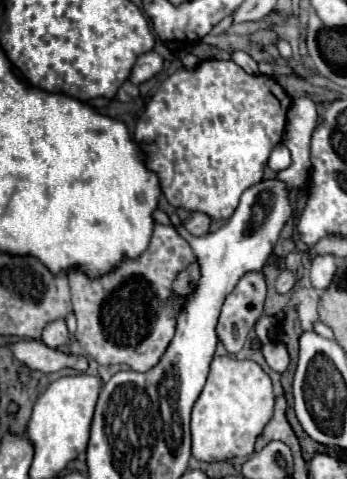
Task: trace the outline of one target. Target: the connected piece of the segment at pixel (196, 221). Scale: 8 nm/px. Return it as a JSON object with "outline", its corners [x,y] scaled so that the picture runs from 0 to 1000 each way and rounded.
{"outline":[[[548,445],[548,457],[530,474],[548,491],[594,491],[605,474],[605,453],[588,445]]]}

